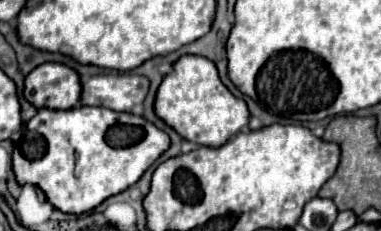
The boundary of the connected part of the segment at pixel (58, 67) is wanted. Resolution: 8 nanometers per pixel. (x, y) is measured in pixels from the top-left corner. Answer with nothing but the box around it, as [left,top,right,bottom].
[24,62,82,110]

